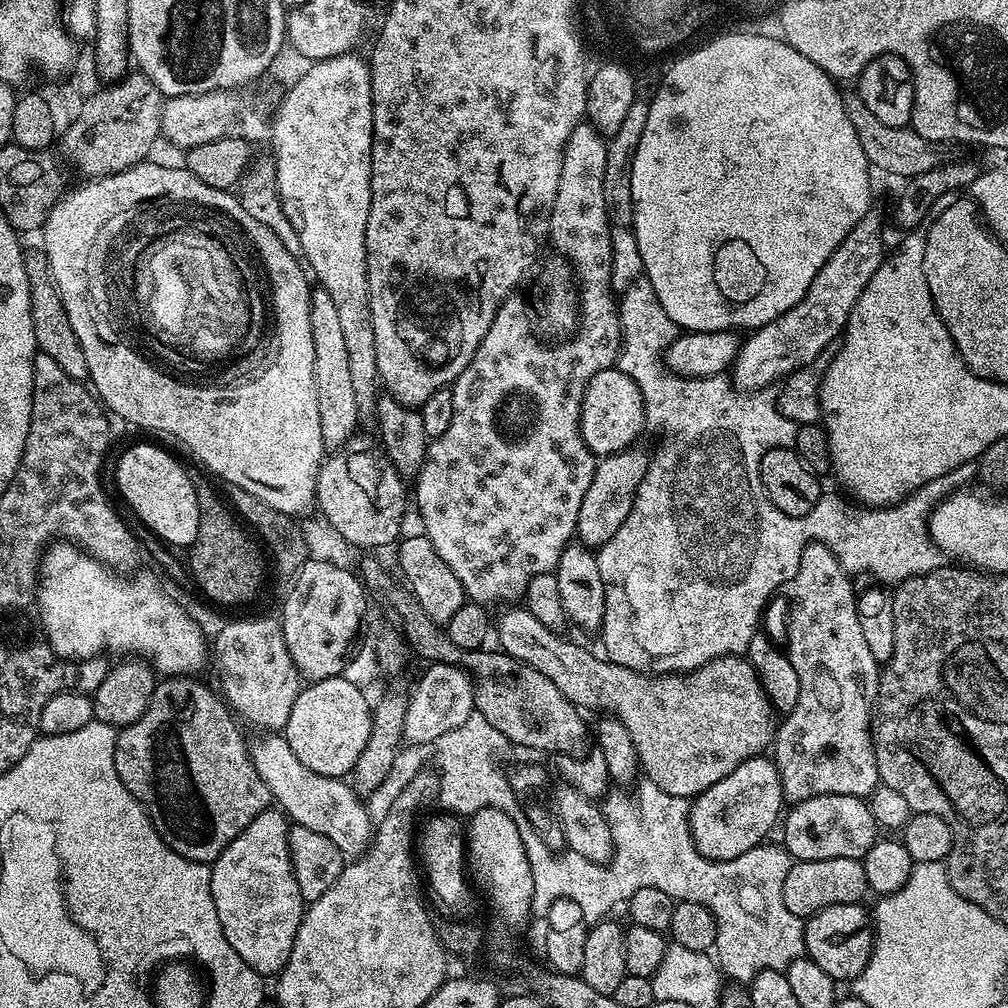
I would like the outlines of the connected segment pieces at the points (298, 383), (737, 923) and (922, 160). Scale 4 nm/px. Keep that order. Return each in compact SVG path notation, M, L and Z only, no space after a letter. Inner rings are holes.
M141 162L110 176L97 176L73 192L65 191L50 210L42 229L44 252L48 255L48 268L52 271L50 280L57 296L62 298L62 306L66 306L66 314L70 318L70 326L74 326L74 334L78 334L78 342L82 342L88 380L103 407L113 417L121 416L140 428L153 428L156 432L165 432L181 440L212 476L221 476L225 480L225 485L241 488L252 500L266 502L266 506L285 512L287 516L299 517L299 512L316 504L316 475L326 459L322 422L318 422L318 390L312 386L314 334L310 334L310 302L313 289L308 288L309 277L301 261L296 261L291 250L276 237L277 229L267 228L258 222L258 218L251 216L231 191L211 188L187 167L167 168L164 164L148 163ZM188 200L224 204L228 212L245 217L245 227L259 240L275 283L278 308L274 317L274 336L280 342L280 352L272 357L276 364L256 384L237 388L236 391L197 391L196 388L180 387L180 384L164 379L158 370L144 362L158 360L160 354L166 356L162 348L168 348L168 342L170 348L190 348L196 344L198 348L204 348L204 354L220 352L238 332L238 318L232 318L232 298L222 298L220 276L224 254L218 244L198 234L198 242L202 240L200 246L190 248L194 238L188 236L192 234L180 232L186 240L184 248L182 242L178 242L178 248L172 248L172 244L176 244L171 242L172 234L160 234L164 232L164 226L142 226L140 222L140 212L144 212L148 204L160 204L160 212L168 212L168 204L172 204L172 212L180 212L180 204L188 204Z
M642 782L635 785L636 800L628 793L628 790L612 790L603 797L602 811L608 820L608 824L640 824L640 860L644 860L644 880L648 880L648 884L656 884L655 889L664 890L670 898L679 902L698 902L705 904L714 914L716 925L718 926L718 934L716 935L715 955L718 957L719 967L722 969L725 977L733 976L736 982L751 982L755 976L762 970L786 970L790 966L790 962L794 962L800 956L805 955L804 951L804 920L799 916L790 914L790 910L786 910L786 902L782 902L782 882L786 882L786 874L790 870L790 866L794 863L791 856L784 851L783 847L772 845L772 842L765 842L758 848L746 850L746 854L742 854L733 860L711 860L700 855L700 851L696 848L696 843L692 837L692 827L688 821L690 804L683 796L671 796L666 794L658 786L654 786L651 782Z
M845 91L843 98L844 109L850 118L850 126L854 126L854 134L858 134L858 142L873 169L881 168L892 176L911 178L918 174L926 174L926 170L949 159L950 152L948 152L947 143L922 138L922 134L918 134L910 126L907 128L886 126L886 122L874 118L874 113L866 110L866 102L862 102L859 91Z

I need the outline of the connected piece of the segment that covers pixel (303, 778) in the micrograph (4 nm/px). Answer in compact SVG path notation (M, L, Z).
M264 734L259 738L261 740L250 744L254 770L262 774L262 782L266 782L279 811L292 824L301 824L306 826L306 830L314 830L314 834L322 834L322 838L330 838L345 858L364 855L372 842L374 821L368 813L367 803L356 795L351 783L335 776L314 774L314 770L302 766L302 762L298 762L298 754L290 750L283 735Z

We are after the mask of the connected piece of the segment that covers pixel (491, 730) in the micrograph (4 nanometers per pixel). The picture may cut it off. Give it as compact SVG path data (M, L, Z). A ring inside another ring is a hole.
M473 710L470 718L440 740L435 741L436 764L440 767L440 800L449 813L471 814L483 808L497 808L508 816L515 817L520 804L518 793L512 786L509 773L504 773L500 759L504 748L509 747L508 739L502 735L480 712ZM492 780L496 780L496 792L492 792Z

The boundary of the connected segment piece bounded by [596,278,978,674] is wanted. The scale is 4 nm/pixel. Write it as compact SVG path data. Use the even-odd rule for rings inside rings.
M647 278L636 279L628 289L622 292L618 300L618 311L620 313L622 343L620 345L620 354L616 358L615 367L623 370L630 378L634 378L634 382L642 390L645 417L651 423L653 420L678 447L685 448L688 452L675 452L672 448L664 448L657 456L653 455L651 457L648 470L644 473L642 482L636 491L636 497L632 503L630 514L626 518L626 522L622 522L622 530L618 530L618 534L614 534L614 538L610 538L610 542L606 542L598 550L596 561L598 562L598 570L602 570L602 582L606 590L606 610L604 611L604 623L602 625L602 633L604 632L603 655L611 660L613 664L621 664L627 668L633 668L636 672L645 674L680 674L685 670L700 668L704 664L718 659L720 656L738 656L747 653L750 646L750 638L758 635L759 628L756 627L760 624L760 615L764 612L764 603L775 594L776 588L782 587L784 583L787 585L795 577L798 570L798 562L802 558L802 550L806 545L813 542L826 545L843 563L848 573L869 572L870 575L877 576L880 579L877 581L883 582L888 586L899 585L900 581L909 580L911 576L921 576L927 572L933 572L935 568L941 567L942 560L940 559L942 559L942 553L932 543L932 538L928 534L928 518L932 509L941 500L951 496L953 492L968 486L968 483L972 479L974 481L977 479L978 468L975 463L959 464L958 467L950 469L946 474L942 474L938 478L926 482L922 487L917 488L915 492L911 492L908 496L904 497L899 504L879 510L866 510L862 516L848 516L847 510L840 504L830 505L828 512L813 510L804 516L788 516L782 510L775 508L770 502L770 498L766 494L764 483L760 477L760 463L762 462L762 454L766 454L771 448L787 448L795 441L796 428L792 421L780 415L777 405L773 401L771 404L764 397L767 395L749 394L737 388L727 375L707 376L706 378L676 375L664 363L662 357L665 350L676 341L678 329L670 318L670 314L666 314L666 310L662 310L662 302L658 302L658 298L654 294L654 290Z

